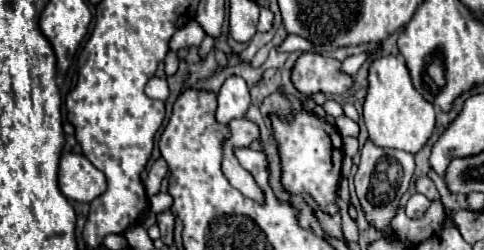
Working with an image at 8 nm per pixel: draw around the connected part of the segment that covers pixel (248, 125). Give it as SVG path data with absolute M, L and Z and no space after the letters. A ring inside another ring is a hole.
M238 118L238 120L232 120L230 122L230 148L238 146L238 144L252 144L256 138L260 138L260 128L250 122L248 118ZM244 120L244 122L242 122Z

